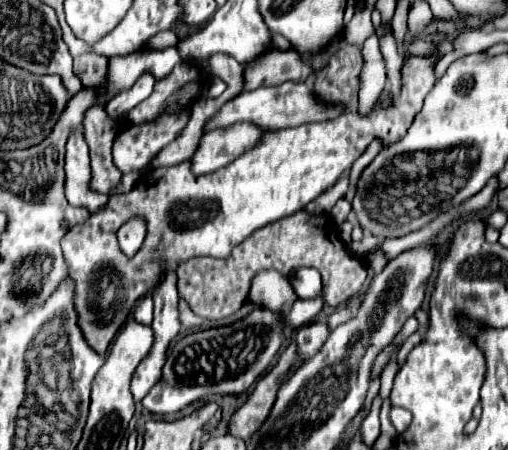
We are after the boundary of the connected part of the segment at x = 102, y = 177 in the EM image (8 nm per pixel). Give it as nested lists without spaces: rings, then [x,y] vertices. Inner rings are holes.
[[[96,103],[88,107],[82,121],[82,131],[86,143],[90,147],[90,163],[92,163],[92,191],[108,193],[122,177],[118,167],[112,161],[112,143],[114,143],[114,121],[108,119],[104,107]]]

